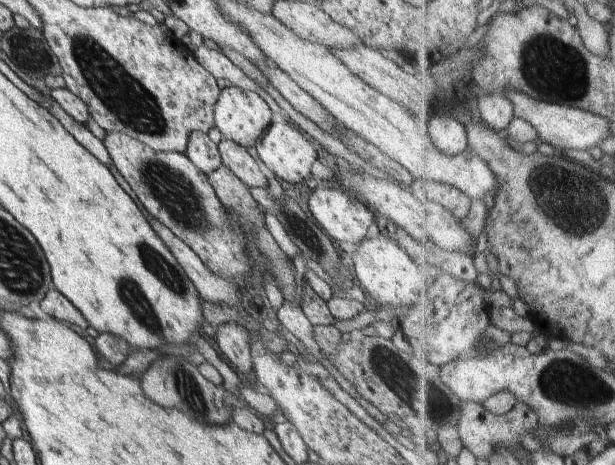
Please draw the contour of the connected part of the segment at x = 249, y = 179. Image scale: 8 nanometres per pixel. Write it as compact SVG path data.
M222 138L218 144L221 159L247 187L268 188L265 174L260 170L260 164L246 151L243 146L233 140Z

